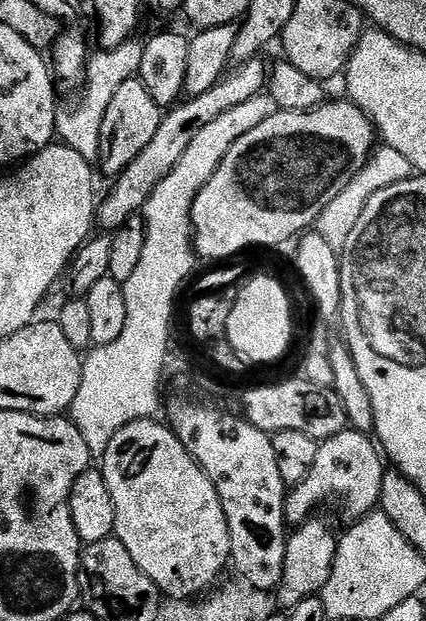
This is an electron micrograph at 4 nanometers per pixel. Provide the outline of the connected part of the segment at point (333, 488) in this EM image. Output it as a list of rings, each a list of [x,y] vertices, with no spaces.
[[[350,428],[342,430],[337,436],[326,438],[319,443],[317,460],[309,468],[309,476],[287,491],[283,505],[283,518],[288,527],[298,528],[316,513],[318,506],[326,502],[339,502],[347,520],[364,518],[370,510],[379,506],[385,462],[381,450],[368,435]]]

